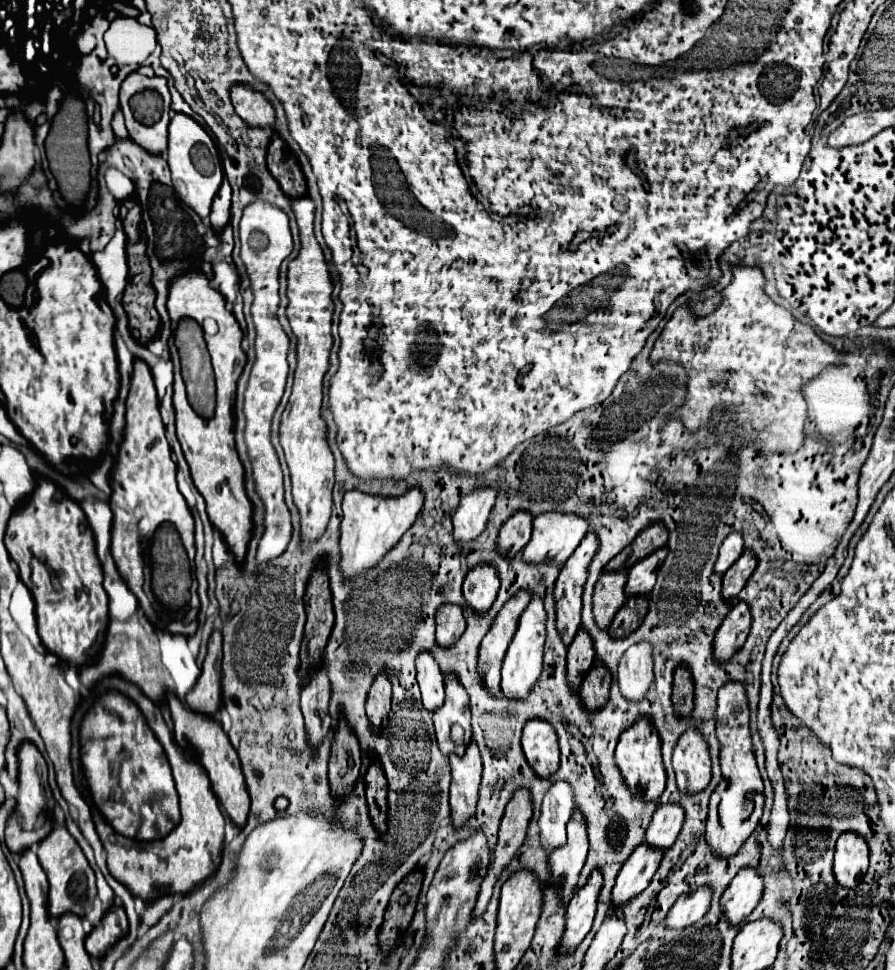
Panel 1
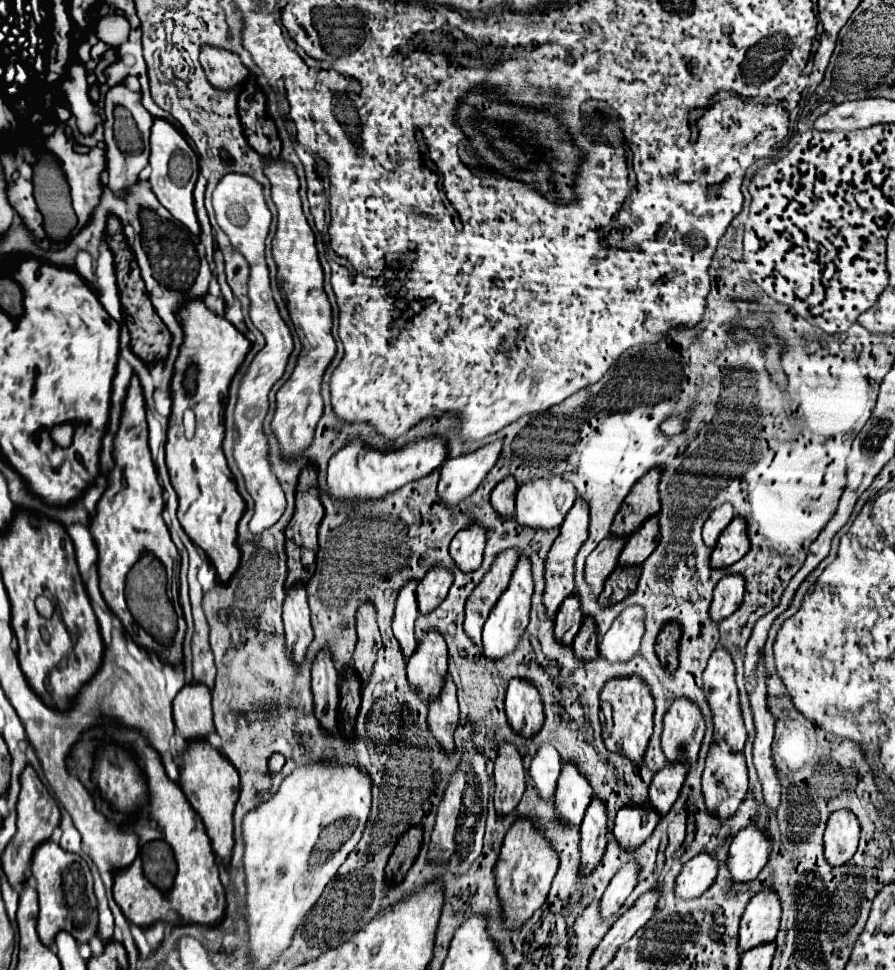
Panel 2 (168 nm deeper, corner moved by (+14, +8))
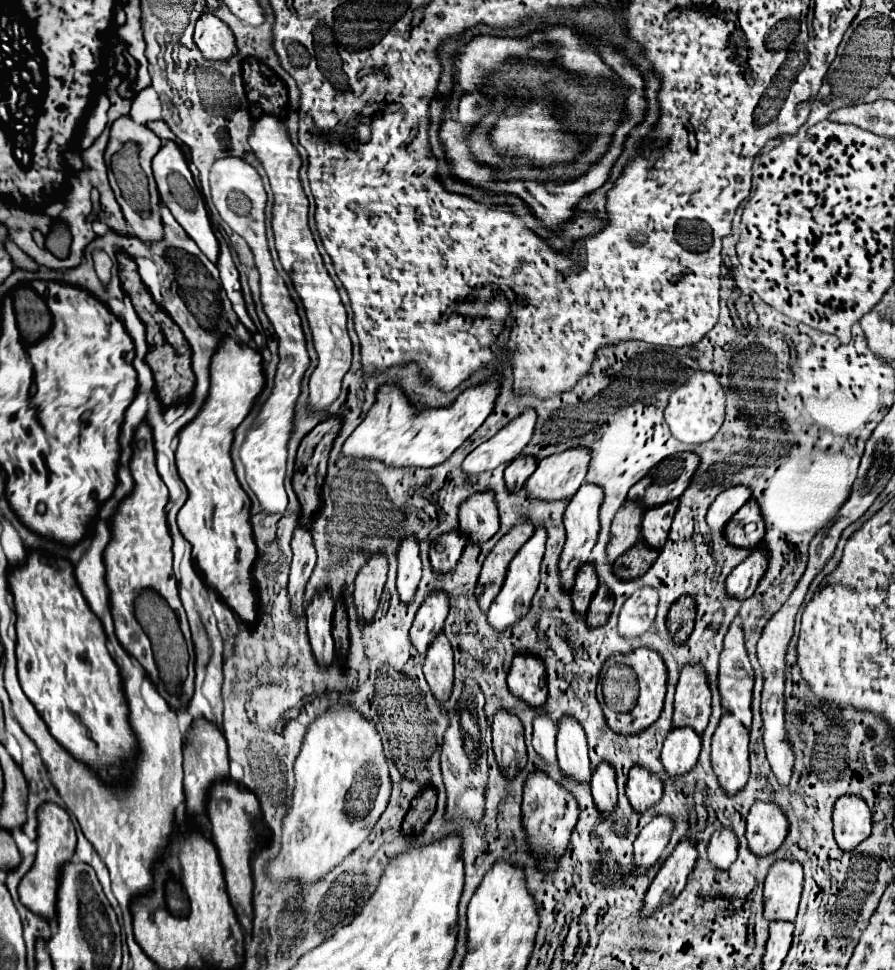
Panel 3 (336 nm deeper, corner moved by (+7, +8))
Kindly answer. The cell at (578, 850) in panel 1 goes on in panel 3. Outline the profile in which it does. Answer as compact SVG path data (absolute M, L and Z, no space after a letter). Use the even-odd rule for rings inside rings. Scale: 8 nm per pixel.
M562 716L556 724L556 754L558 764L564 774L572 776L576 782L590 784L588 778L592 776L590 760L588 760L588 746L586 734L580 722L572 716Z

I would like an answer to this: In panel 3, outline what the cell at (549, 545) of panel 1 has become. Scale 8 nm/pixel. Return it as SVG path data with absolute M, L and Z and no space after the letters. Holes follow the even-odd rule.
M586 446L552 454L538 462L536 472L526 480L526 490L540 500L572 498L586 478L588 464L590 448Z

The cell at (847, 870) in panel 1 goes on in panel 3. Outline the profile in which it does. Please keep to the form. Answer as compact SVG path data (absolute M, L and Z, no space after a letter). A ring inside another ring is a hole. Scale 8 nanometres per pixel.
M844 794L834 804L834 838L842 850L852 850L872 832L872 812L862 796Z

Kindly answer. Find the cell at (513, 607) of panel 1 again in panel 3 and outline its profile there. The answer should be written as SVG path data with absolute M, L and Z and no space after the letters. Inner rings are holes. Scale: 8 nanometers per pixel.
M520 520L506 536L498 540L498 544L486 556L478 578L478 586L476 586L476 596L484 612L492 604L492 598L496 598L496 594L500 592L500 584L504 580L508 562L514 558L520 546L532 536L532 530L534 526L530 520Z

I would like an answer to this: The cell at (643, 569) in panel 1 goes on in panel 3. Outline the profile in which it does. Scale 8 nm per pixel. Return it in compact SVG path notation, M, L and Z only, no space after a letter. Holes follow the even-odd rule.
M672 500L668 504L660 504L654 508L648 508L644 512L642 520L642 536L646 542L650 542L652 548L660 548L666 542L674 512L676 512L678 500Z

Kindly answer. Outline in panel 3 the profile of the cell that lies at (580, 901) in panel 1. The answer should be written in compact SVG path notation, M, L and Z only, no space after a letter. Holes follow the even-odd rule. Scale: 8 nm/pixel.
M602 762L594 768L590 788L600 814L608 816L612 812L612 806L616 804L616 772L610 762Z

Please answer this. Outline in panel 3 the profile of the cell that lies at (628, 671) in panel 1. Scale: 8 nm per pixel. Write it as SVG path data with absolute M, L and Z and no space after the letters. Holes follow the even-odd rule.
M640 588L636 590L622 606L618 630L624 638L640 636L648 630L648 626L654 622L658 606L658 592L652 588Z

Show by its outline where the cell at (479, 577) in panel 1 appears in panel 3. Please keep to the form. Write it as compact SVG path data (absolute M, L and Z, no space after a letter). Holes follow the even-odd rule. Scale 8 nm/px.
M484 490L466 498L458 510L460 530L464 530L470 542L484 542L498 530L498 508L492 490Z

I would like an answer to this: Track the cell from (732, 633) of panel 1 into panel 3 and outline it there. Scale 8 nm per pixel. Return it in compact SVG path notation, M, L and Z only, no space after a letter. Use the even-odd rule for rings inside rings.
M764 544L756 546L752 550L752 554L738 564L732 574L726 580L726 588L732 596L736 596L738 600L746 600L754 594L758 582L762 580L764 572L768 568L768 550Z

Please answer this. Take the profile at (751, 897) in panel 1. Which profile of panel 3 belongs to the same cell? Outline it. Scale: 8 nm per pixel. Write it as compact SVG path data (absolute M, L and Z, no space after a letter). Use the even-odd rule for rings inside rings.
M756 802L748 812L746 838L756 856L768 856L780 848L790 830L786 814L774 802Z

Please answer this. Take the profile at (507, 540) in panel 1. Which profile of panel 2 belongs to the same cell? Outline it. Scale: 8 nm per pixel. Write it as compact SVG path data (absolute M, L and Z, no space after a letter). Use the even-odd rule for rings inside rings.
M513 476L499 482L491 494L491 506L497 510L503 518L513 518L515 514L515 494L517 494L517 482Z

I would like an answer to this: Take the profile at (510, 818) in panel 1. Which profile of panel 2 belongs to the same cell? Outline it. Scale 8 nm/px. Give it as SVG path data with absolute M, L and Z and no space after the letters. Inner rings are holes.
M503 744L495 760L495 792L493 802L499 816L511 814L525 792L525 770L521 754L515 746Z

